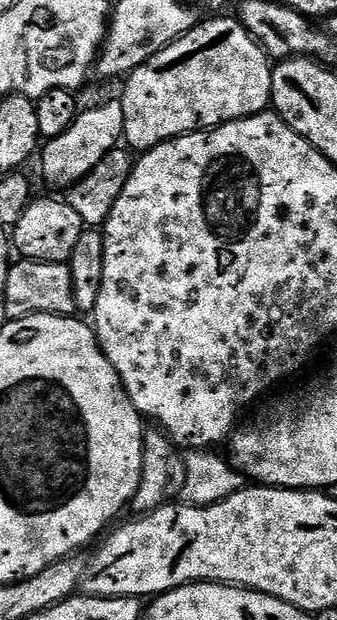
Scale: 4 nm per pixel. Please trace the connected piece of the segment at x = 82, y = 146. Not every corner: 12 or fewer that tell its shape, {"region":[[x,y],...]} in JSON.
{"region":[[122,100],[84,108],[42,146],[44,179],[70,189],[120,144]]}

